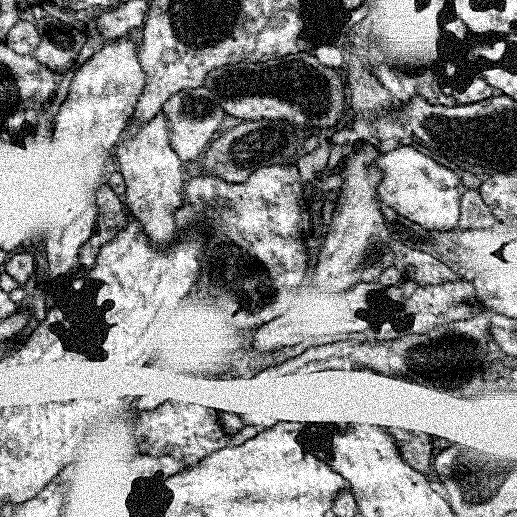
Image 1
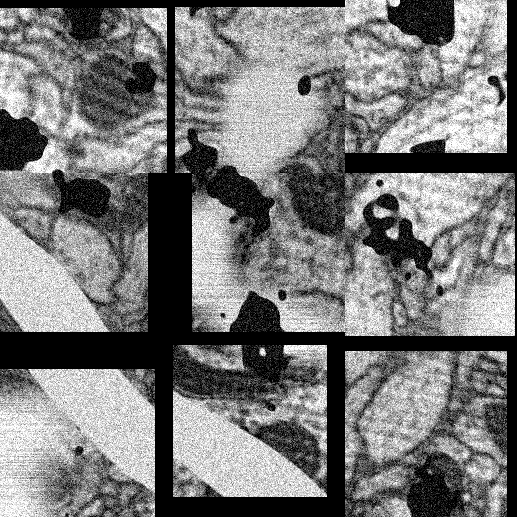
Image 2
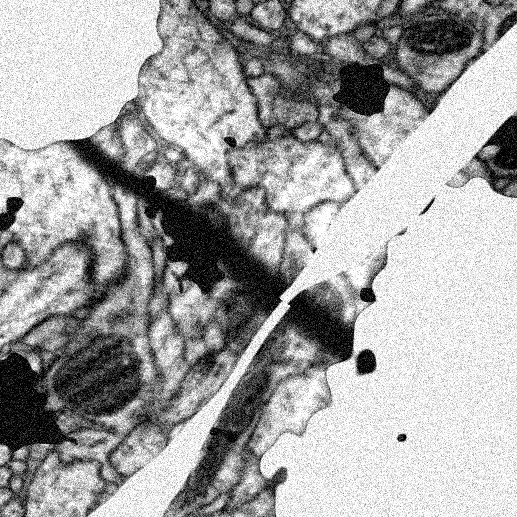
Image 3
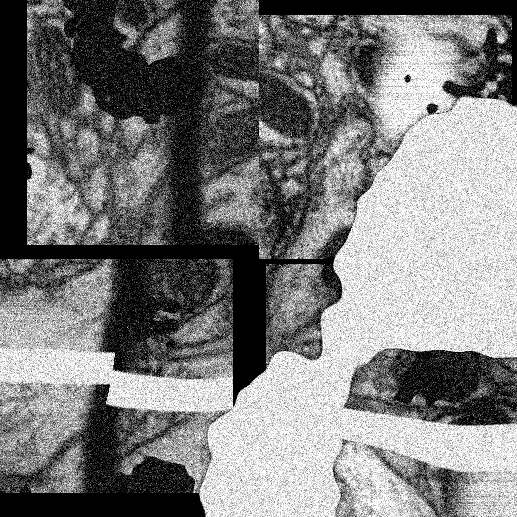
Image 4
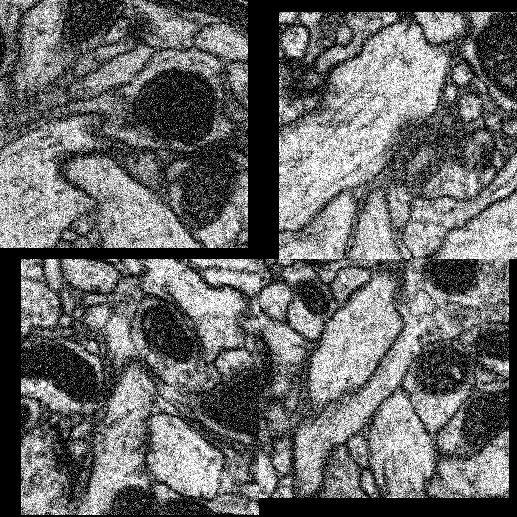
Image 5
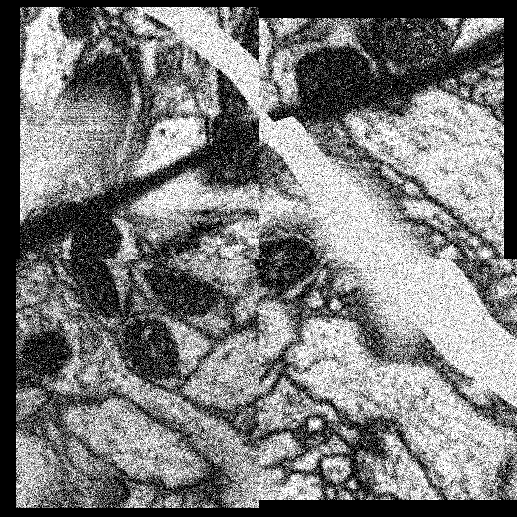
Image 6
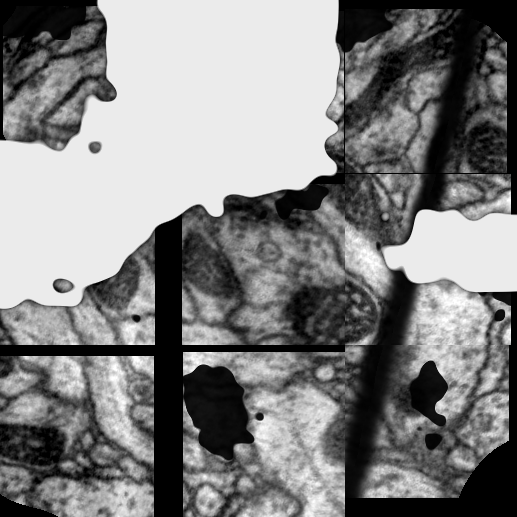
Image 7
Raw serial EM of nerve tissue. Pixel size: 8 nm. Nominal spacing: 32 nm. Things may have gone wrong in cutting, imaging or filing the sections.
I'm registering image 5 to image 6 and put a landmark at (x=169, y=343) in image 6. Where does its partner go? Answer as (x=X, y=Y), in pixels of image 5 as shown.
(x=440, y=393)

